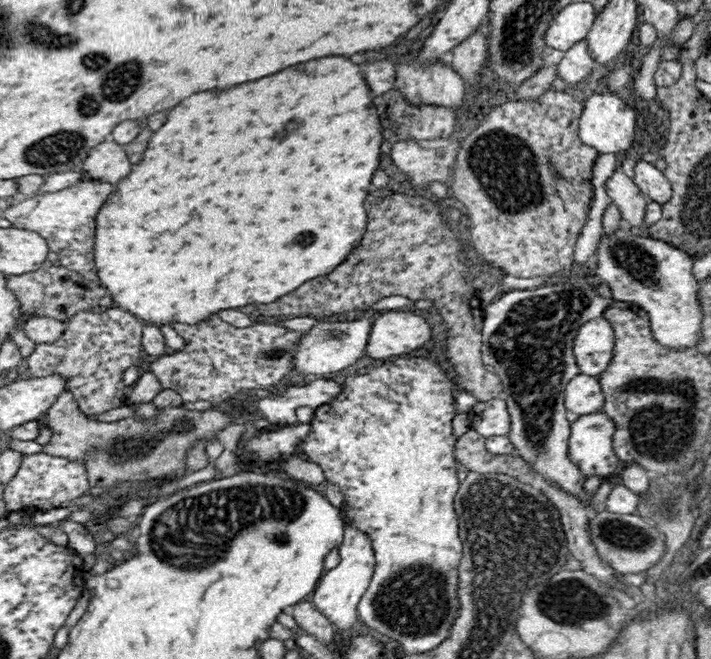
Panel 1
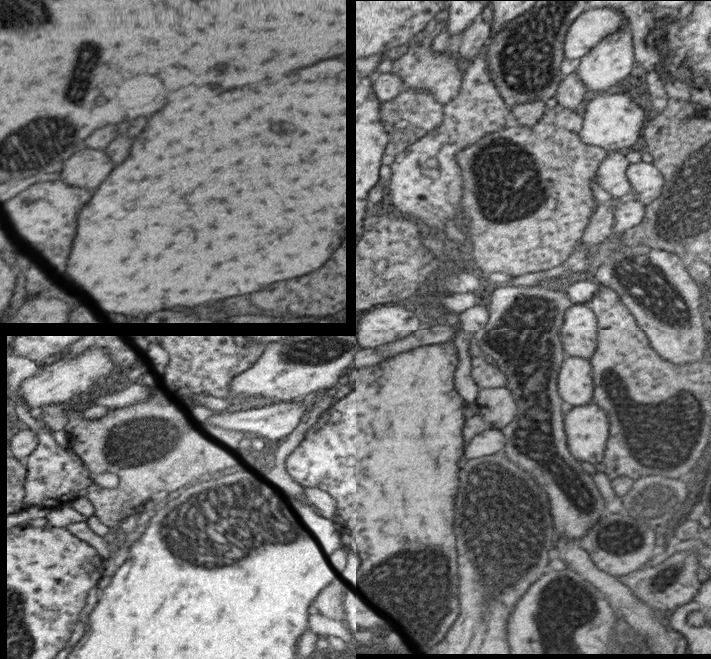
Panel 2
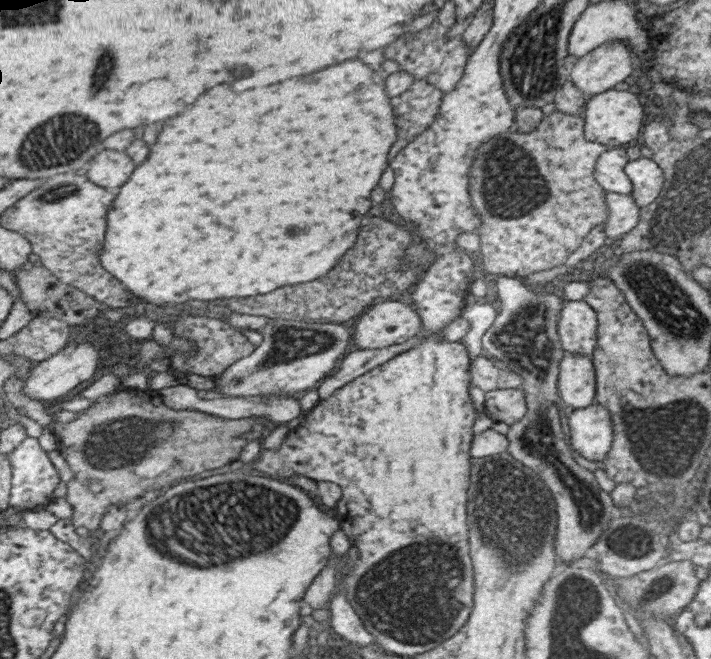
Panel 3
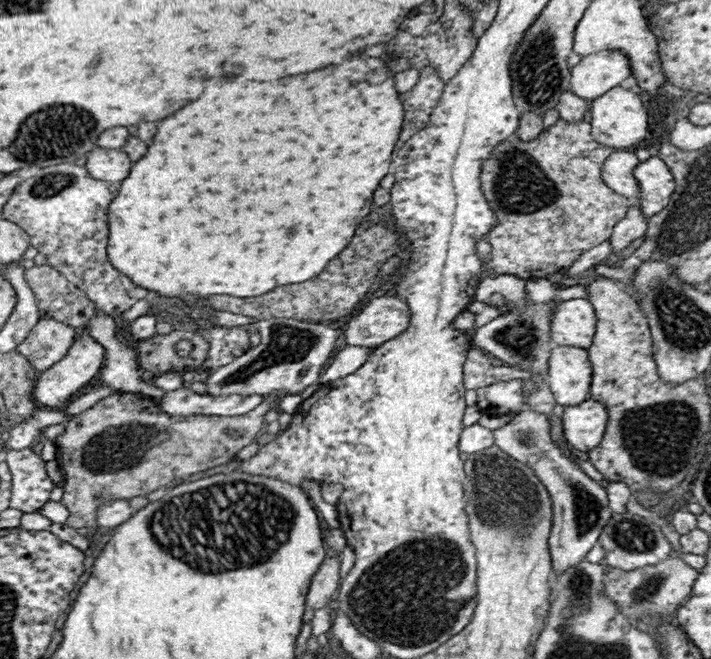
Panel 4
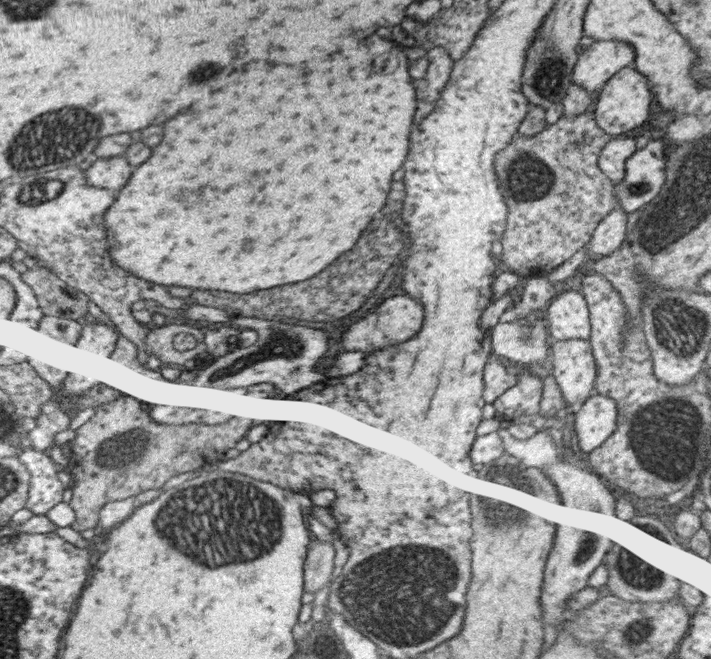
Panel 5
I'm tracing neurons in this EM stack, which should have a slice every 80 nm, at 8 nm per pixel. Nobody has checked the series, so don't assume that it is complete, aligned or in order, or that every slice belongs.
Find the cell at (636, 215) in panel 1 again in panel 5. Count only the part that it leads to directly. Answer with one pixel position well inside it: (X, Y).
(612, 159)

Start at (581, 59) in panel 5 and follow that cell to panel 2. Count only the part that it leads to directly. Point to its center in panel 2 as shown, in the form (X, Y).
(611, 61)

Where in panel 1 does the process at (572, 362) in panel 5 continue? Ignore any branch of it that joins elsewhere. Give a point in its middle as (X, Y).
(583, 396)

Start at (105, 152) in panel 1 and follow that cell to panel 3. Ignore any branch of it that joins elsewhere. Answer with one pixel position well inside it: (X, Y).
(108, 169)

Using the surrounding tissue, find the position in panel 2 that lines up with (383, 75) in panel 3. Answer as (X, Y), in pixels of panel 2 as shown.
(380, 78)

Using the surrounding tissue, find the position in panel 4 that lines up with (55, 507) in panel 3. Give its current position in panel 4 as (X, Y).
(55, 512)

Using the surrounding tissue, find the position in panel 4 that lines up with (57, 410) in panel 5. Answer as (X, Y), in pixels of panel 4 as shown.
(42, 405)

